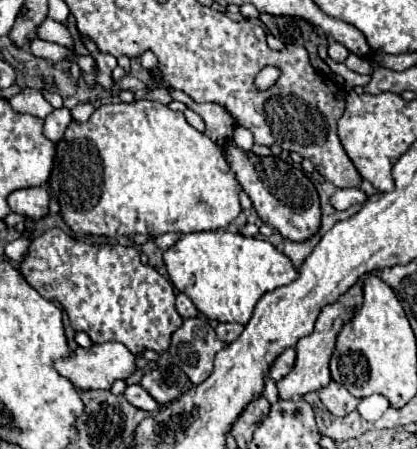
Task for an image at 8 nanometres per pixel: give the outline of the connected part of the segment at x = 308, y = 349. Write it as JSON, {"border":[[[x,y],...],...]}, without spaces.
{"border":[[[373,269],[371,273],[365,273],[363,277],[359,277],[359,281],[339,297],[339,301],[331,303],[331,305],[325,305],[315,321],[315,329],[311,335],[303,337],[299,343],[297,343],[297,361],[291,369],[291,373],[287,377],[283,377],[281,381],[277,381],[277,387],[279,387],[279,395],[281,399],[291,399],[293,395],[305,395],[309,391],[319,391],[321,387],[325,387],[329,381],[331,381],[331,375],[329,375],[329,359],[331,359],[331,353],[335,351],[335,339],[341,331],[341,327],[351,321],[351,317],[355,315],[355,311],[361,307],[363,303],[363,283],[367,277],[371,275],[381,275],[381,269]]]}

